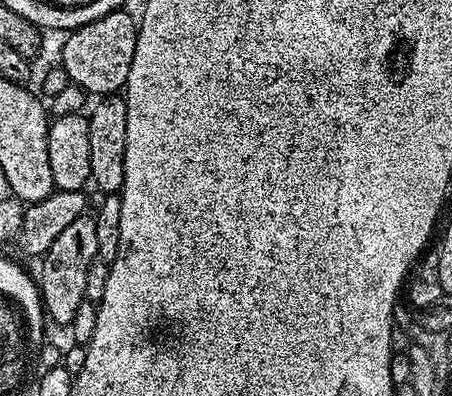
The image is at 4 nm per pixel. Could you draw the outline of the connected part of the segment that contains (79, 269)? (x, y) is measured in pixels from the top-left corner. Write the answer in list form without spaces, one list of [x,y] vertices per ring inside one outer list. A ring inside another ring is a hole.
[[[85,213],[74,219],[73,223],[65,228],[54,239],[54,247],[45,253],[42,258],[44,266],[38,274],[38,286],[40,298],[43,301],[45,314],[56,325],[68,327],[74,315],[77,314],[78,307],[86,300],[86,275],[93,263],[96,262],[98,251],[98,231],[95,216]]]

